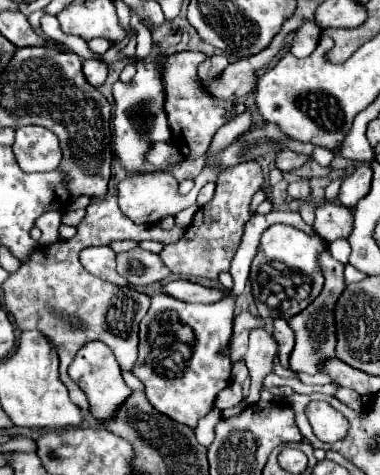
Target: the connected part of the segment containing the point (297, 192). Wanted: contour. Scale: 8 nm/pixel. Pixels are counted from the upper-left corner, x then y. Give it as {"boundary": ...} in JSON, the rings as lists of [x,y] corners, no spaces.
{"boundary":[[[300,179],[288,185],[288,195],[296,201],[308,201],[310,199],[310,183],[308,179]]]}

